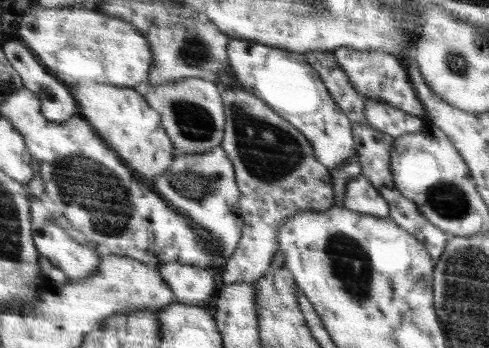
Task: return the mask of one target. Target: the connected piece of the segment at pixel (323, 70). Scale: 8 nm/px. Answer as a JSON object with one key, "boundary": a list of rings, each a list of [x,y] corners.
{"boundary":[[[314,50],[306,52],[305,55],[308,63],[316,69],[332,99],[339,104],[348,120],[352,124],[367,125],[363,115],[366,100],[356,91],[355,85],[351,83],[351,79],[343,71],[333,52]]]}

